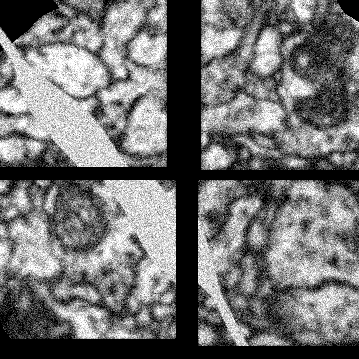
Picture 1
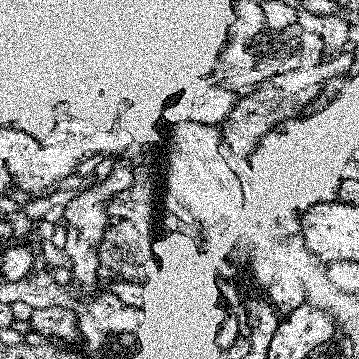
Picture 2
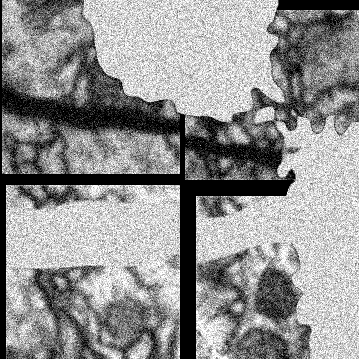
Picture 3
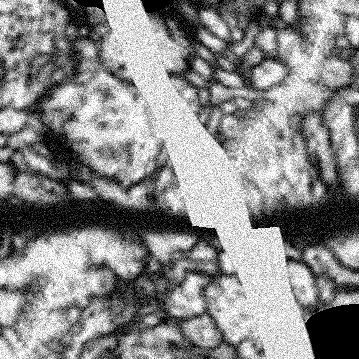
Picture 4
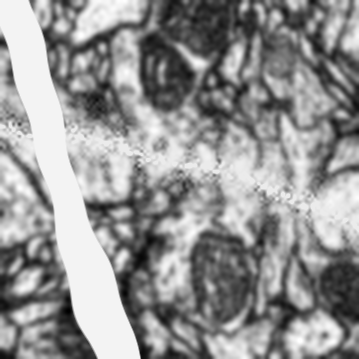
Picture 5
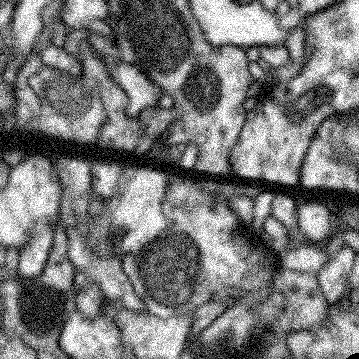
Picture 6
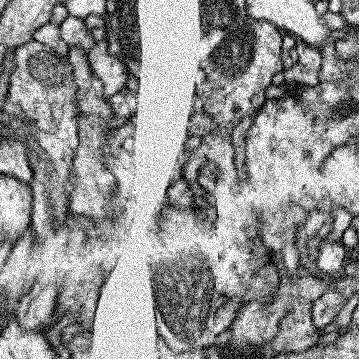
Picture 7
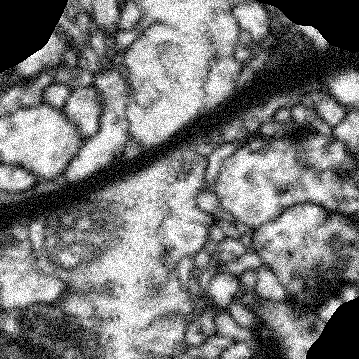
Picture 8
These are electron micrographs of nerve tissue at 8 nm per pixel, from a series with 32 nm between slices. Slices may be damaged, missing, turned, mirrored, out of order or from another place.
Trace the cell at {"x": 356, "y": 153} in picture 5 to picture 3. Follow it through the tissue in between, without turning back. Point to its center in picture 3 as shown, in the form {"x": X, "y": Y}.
{"x": 50, "y": 162}

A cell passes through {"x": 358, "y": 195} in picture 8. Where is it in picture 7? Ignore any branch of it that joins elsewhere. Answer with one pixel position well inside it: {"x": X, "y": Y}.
{"x": 289, "y": 137}

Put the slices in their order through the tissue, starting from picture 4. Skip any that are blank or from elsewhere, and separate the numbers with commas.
4, 2, 1, 8, 7, 5, 6, 3

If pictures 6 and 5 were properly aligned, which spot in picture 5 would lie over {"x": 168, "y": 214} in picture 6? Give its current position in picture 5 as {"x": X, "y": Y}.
{"x": 218, "y": 213}

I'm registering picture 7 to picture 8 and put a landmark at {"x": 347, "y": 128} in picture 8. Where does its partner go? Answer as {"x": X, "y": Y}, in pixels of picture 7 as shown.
{"x": 329, "y": 69}

